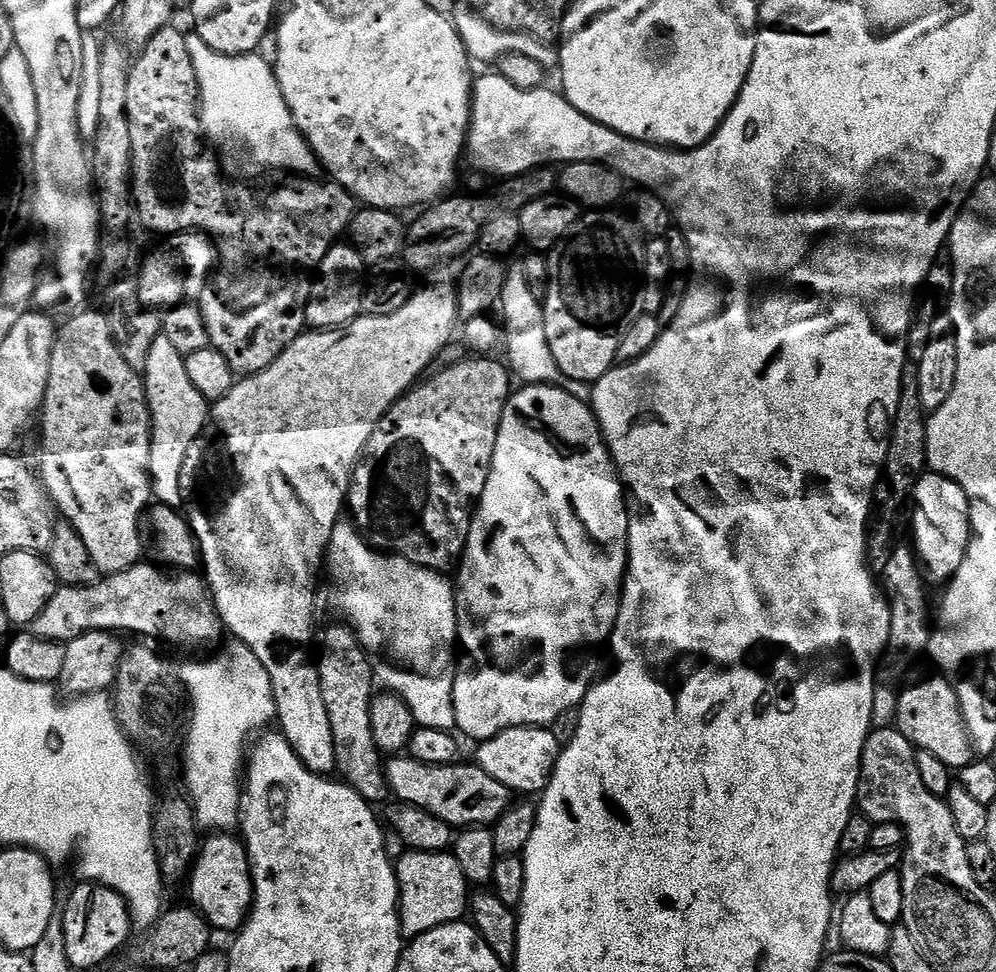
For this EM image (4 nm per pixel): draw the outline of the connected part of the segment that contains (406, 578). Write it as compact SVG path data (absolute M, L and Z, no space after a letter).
M371 547L356 548L348 560L336 560L332 564L332 580L336 583L336 604L344 611L343 619L354 629L361 648L369 657L377 656L374 664L374 680L381 689L399 696L412 712L413 721L421 728L437 728L449 731L455 725L452 709L452 687L456 681L458 665L452 653L457 643L456 597L451 583L443 580L439 571L423 568L406 558L385 554Z

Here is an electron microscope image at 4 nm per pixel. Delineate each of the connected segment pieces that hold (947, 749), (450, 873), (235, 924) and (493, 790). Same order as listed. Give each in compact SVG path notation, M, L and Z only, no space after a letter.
M932 676L929 680L920 680L909 688L900 688L896 697L896 716L894 726L905 736L912 747L932 754L950 770L959 770L973 763L974 749L972 740L968 737L968 726L964 722L964 715L960 713L960 698L955 687L951 688L944 680Z
M405 851L395 861L398 893L398 931L401 937L415 938L443 924L465 919L470 908L470 885L451 851Z
M212 836L208 841L205 839L199 845L199 852L186 880L188 896L193 904L191 907L207 920L213 929L221 928L229 934L235 933L243 925L253 898L248 854L243 843L233 836Z
M392 758L386 764L386 781L388 783L388 791L394 797L397 796L401 801L401 805L409 808L417 808L426 814L430 814L434 818L438 818L442 822L446 822L454 830L467 830L470 828L479 828L481 826L495 825L496 821L509 811L508 796L510 790L506 786L502 786L498 781L490 778L484 770L474 762L457 762L447 764L446 766L430 766L423 764L411 758Z

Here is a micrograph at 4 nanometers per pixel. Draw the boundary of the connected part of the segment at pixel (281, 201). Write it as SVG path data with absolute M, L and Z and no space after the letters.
M175 26L158 30L139 52L140 57L131 61L130 82L126 86L126 114L132 147L130 192L134 197L135 215L152 232L198 232L214 241L219 256L218 271L198 304L211 347L224 355L233 373L261 372L296 341L306 324L302 296L300 300L292 285L292 275L296 268L319 269L322 258L326 258L333 244L347 233L358 211L358 201L335 182L292 180L285 188L276 188L273 192L255 192L244 184L224 180L220 164L200 127L199 88L190 50L186 50L185 33Z

